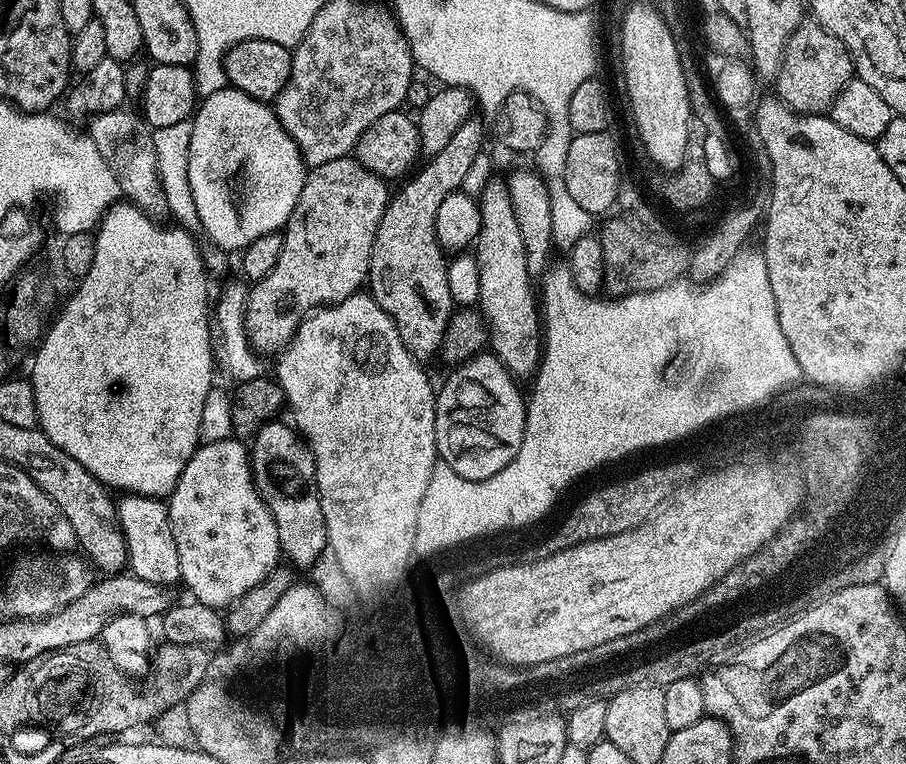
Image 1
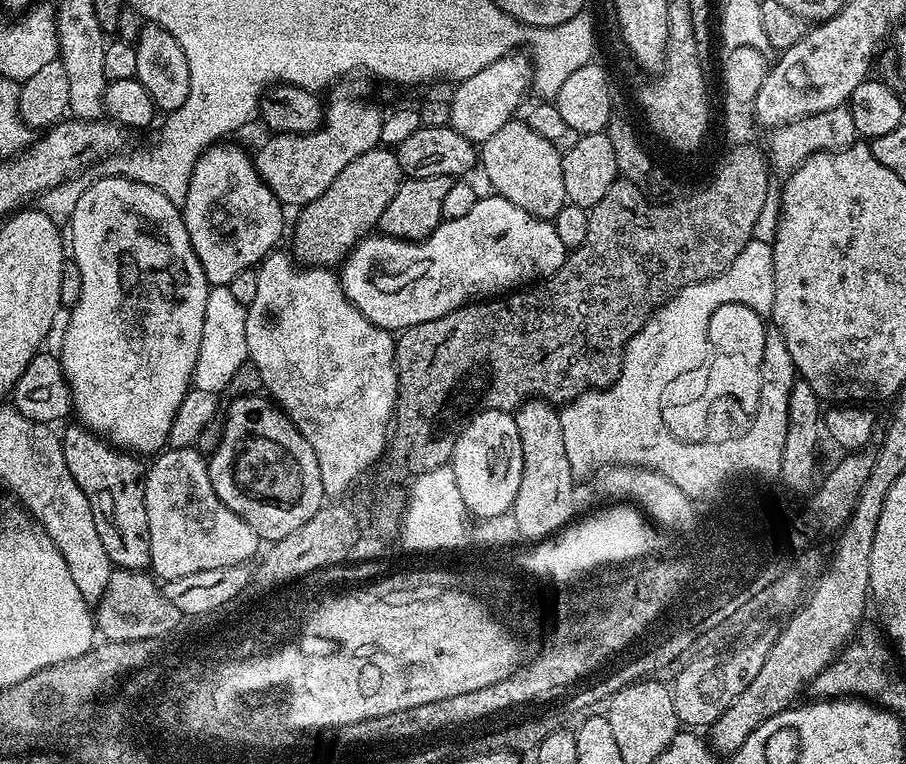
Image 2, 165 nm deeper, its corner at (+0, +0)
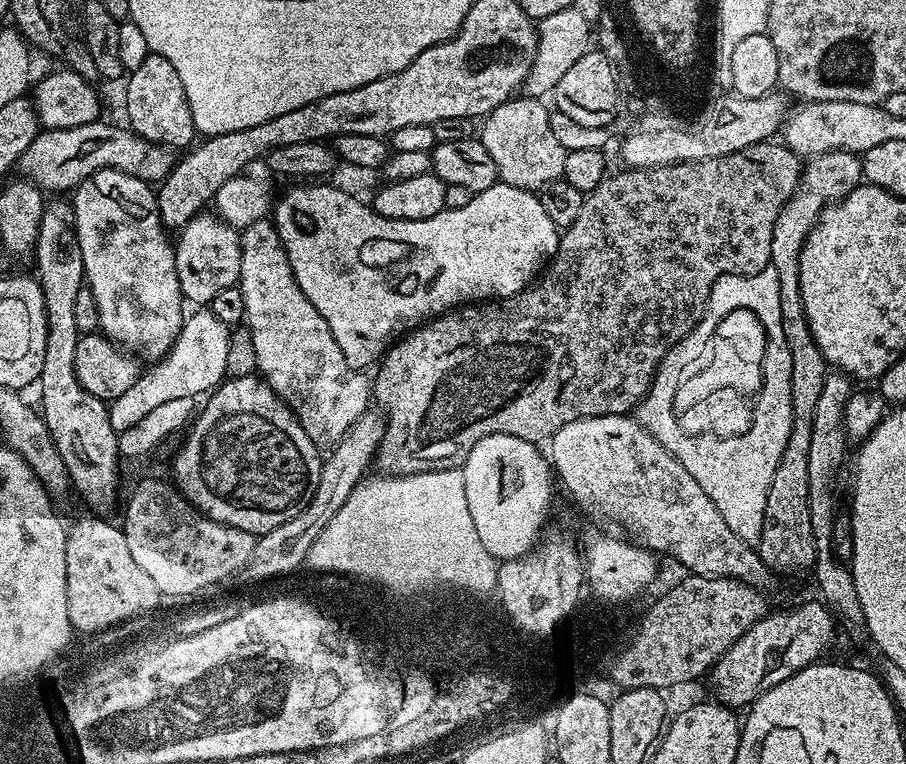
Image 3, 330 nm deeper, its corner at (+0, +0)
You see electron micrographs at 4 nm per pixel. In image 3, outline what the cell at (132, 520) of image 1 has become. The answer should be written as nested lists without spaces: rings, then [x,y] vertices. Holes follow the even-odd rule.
[[[52,198],[45,203],[42,222],[38,226],[38,238],[34,249],[36,269],[34,275],[40,282],[40,289],[46,302],[46,362],[42,362],[42,374],[38,381],[40,388],[39,411],[46,426],[66,462],[71,487],[93,508],[96,514],[112,514],[116,499],[120,496],[120,464],[122,457],[118,450],[118,434],[110,426],[108,404],[94,398],[78,382],[74,374],[74,350],[81,333],[74,326],[74,301],[78,290],[85,287],[82,246],[78,246],[76,233],[76,212],[64,198]]]

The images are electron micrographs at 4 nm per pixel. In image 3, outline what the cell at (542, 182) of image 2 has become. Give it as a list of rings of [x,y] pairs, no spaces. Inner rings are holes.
[[[517,94],[483,117],[484,125],[478,128],[480,144],[493,158],[499,179],[527,192],[536,192],[561,179],[568,156],[554,130],[550,130],[550,108],[544,103],[535,96]]]

